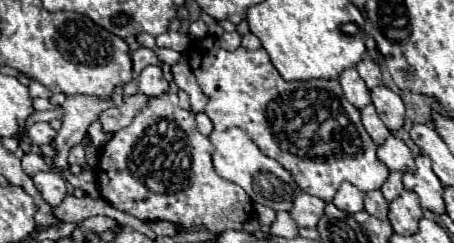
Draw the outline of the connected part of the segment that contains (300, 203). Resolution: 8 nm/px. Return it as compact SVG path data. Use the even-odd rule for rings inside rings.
M300 193L290 209L292 219L298 223L298 227L316 227L318 219L322 217L322 209L324 209L324 201L318 197L312 197L308 193Z

